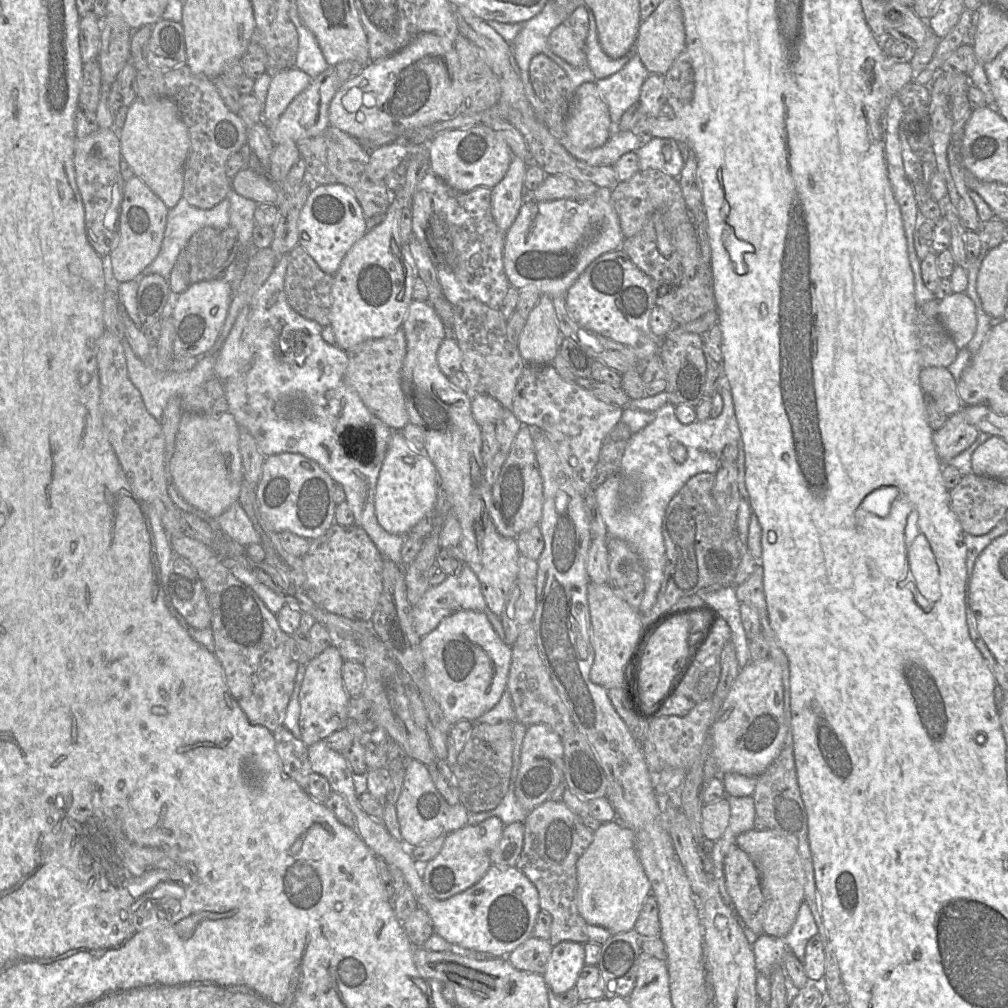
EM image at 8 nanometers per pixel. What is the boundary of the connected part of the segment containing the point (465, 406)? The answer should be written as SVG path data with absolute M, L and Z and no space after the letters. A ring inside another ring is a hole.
M413 299L401 329L407 344L401 389L409 421L423 432L424 450L437 470L450 510L459 521L463 564L477 576L487 608L500 616L518 579L520 553L516 539L500 535L491 518L493 495L492 486L483 476L481 426L472 415L469 396L456 389L438 366L437 352L448 331L432 305Z

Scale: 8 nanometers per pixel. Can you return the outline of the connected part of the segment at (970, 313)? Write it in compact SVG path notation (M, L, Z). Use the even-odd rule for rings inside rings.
M953 292L939 300L938 314L957 348L966 347L973 338L977 327L976 308L973 300L965 292Z

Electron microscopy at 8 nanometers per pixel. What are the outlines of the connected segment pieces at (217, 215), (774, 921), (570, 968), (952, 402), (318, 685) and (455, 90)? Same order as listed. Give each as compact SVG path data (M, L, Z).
M182 197L177 205L168 211L167 224L160 252L155 260L141 272L143 277L149 274L159 274L168 280L181 251L195 232L206 226L223 230L229 225L230 201L228 198L211 209L199 209L190 205Z
M755 828L741 833L737 845L752 859L758 869L764 898L763 932L782 937L793 926L801 903L804 901L805 872L795 846L779 833Z
M563 941L552 947L545 972L546 985L559 995L575 987L578 975L585 965L584 944Z
M947 367L922 368L920 385L925 395L946 415L963 409L964 404L957 392L957 381Z
M336 646L326 648L305 665L305 674L299 692L299 728L301 740L309 747L325 740L332 733L341 730L348 719L348 703L351 698L342 679L342 659Z
M422 33L393 55L365 64L357 76L339 85L329 106L330 126L356 139L372 139L382 134L405 133L434 121L452 119L451 115L465 101L461 66L454 45L435 33Z

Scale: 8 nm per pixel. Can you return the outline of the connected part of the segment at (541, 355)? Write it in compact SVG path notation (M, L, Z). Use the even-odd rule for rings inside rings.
M541 295L530 312L517 344L526 364L552 365L561 341L552 297Z

